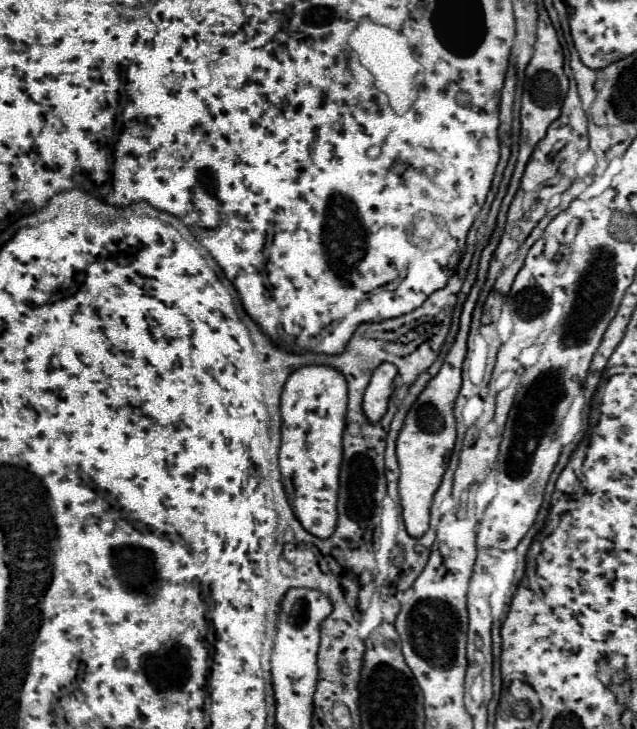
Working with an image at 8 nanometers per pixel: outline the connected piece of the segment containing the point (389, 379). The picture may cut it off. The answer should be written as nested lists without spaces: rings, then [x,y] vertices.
[[[381,363],[373,371],[371,383],[367,385],[365,391],[365,415],[371,423],[377,423],[385,415],[389,397],[393,393],[395,375],[397,375],[397,367],[391,363]]]

